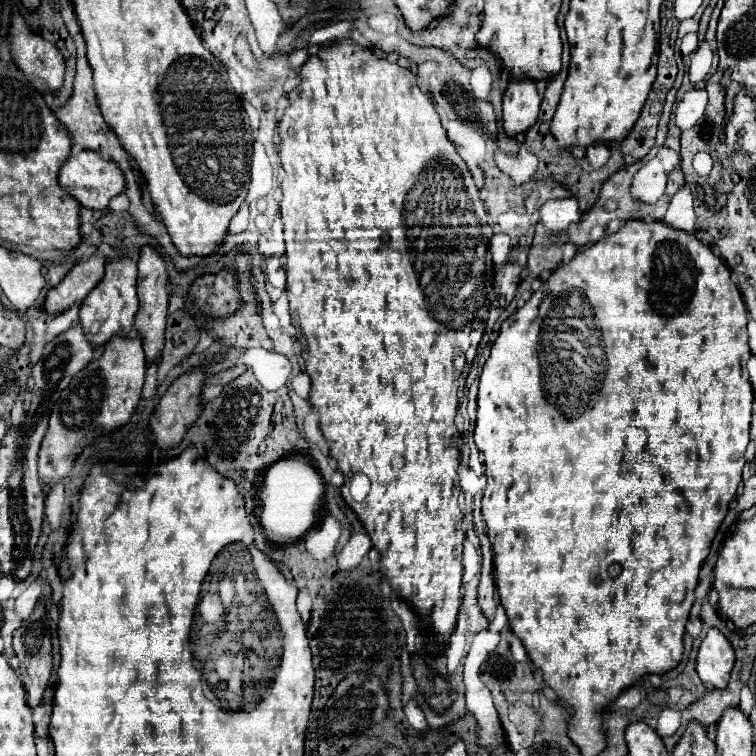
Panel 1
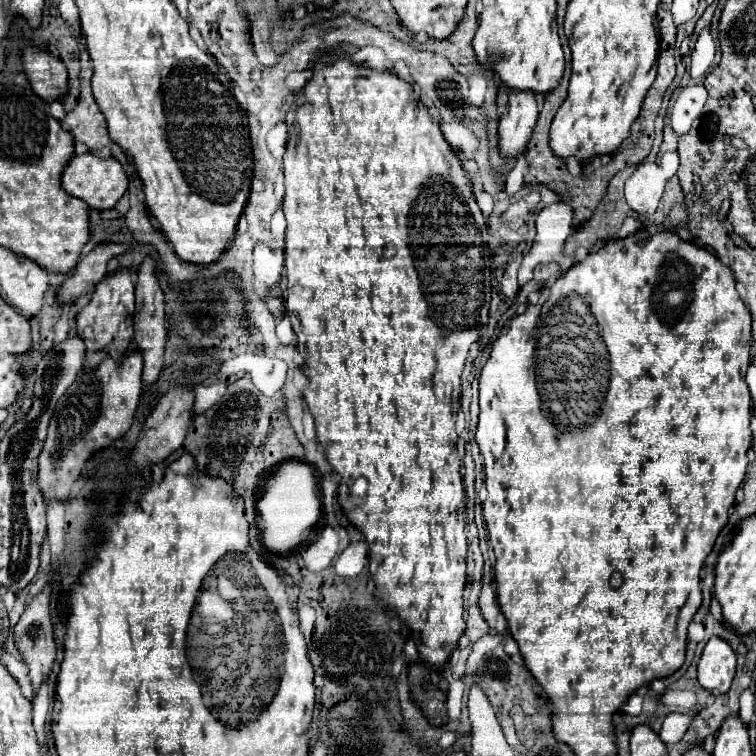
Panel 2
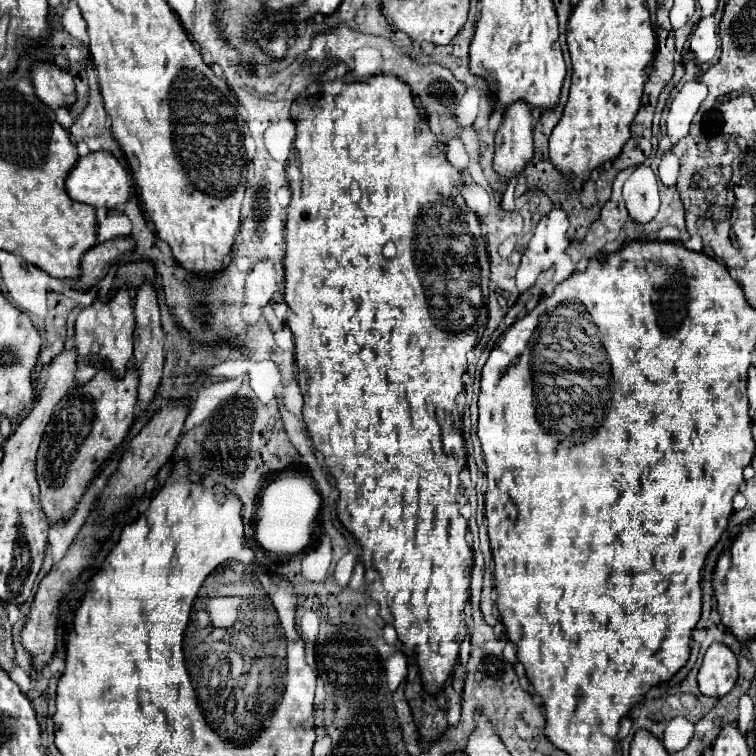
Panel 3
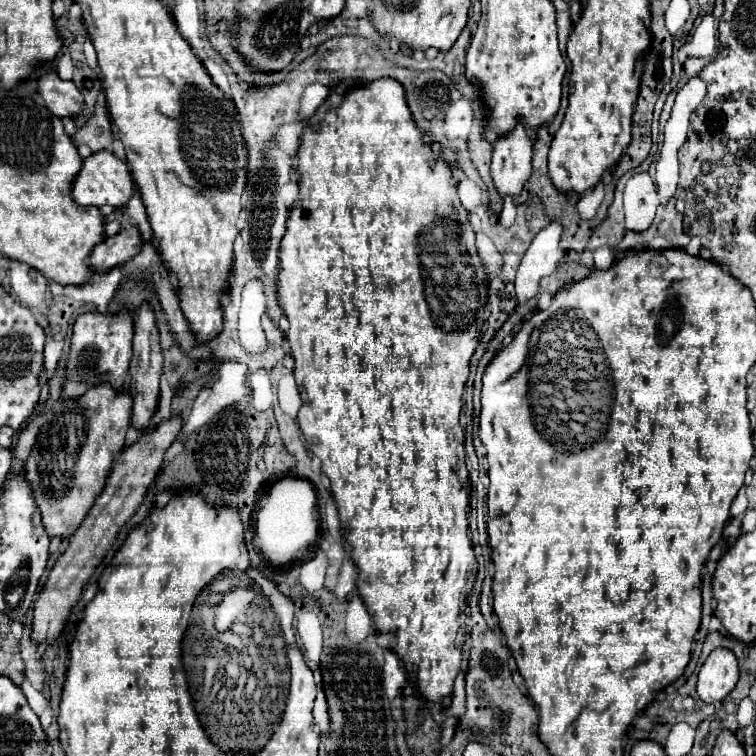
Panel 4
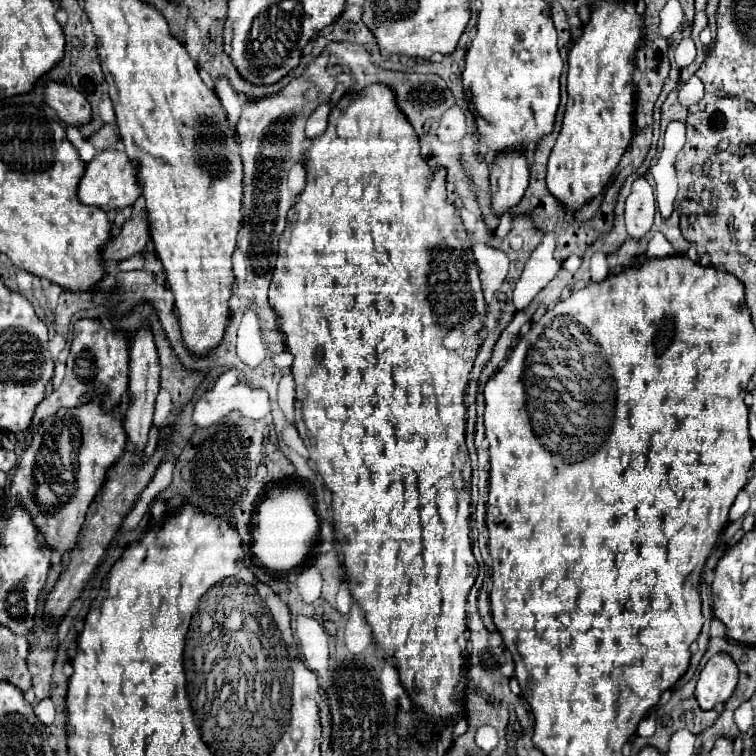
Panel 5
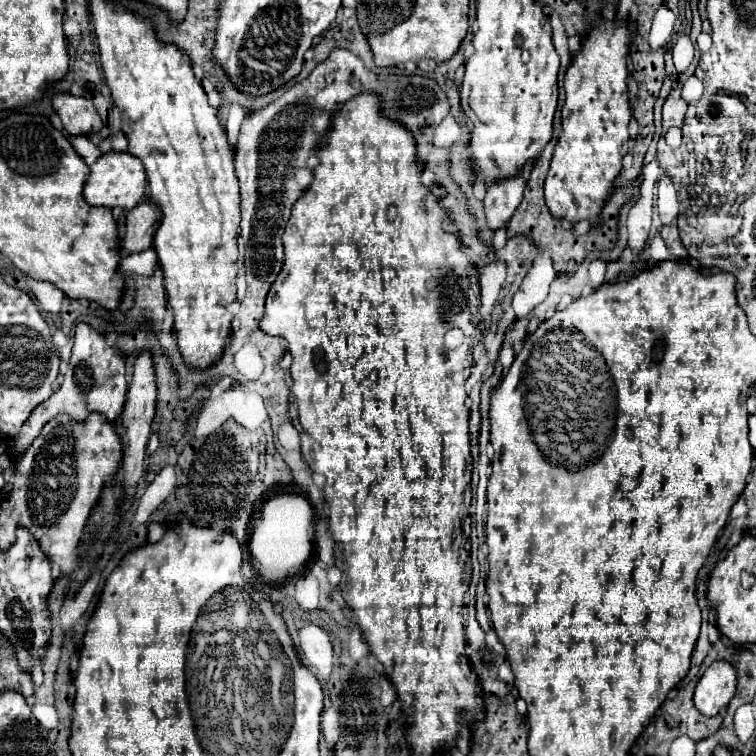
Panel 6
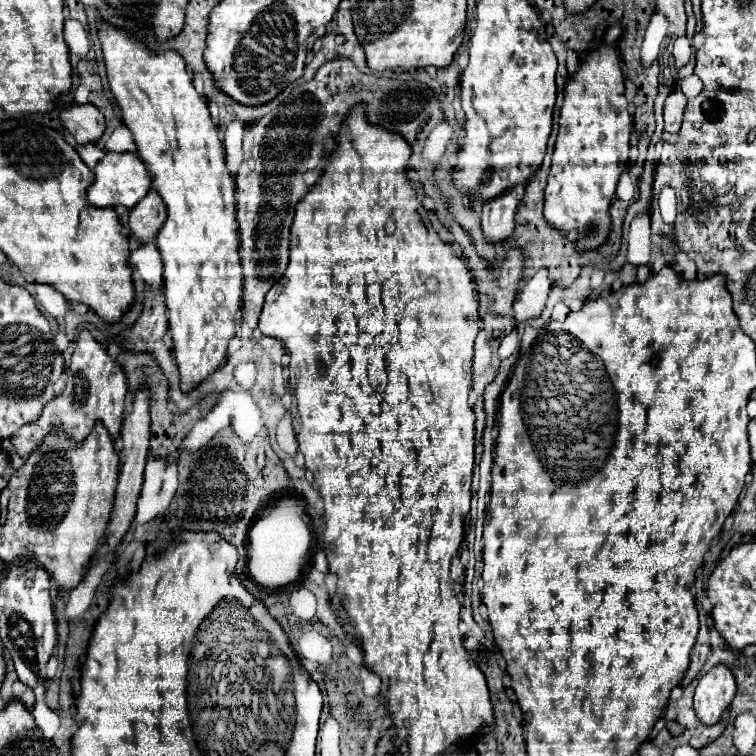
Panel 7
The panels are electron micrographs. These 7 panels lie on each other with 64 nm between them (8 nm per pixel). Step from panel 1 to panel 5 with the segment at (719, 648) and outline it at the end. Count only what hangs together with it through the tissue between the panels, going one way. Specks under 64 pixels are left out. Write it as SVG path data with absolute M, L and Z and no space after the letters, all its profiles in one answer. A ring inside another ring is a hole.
M716 654L700 672L696 684L696 700L702 710L714 710L724 704L738 682L738 668L728 654Z

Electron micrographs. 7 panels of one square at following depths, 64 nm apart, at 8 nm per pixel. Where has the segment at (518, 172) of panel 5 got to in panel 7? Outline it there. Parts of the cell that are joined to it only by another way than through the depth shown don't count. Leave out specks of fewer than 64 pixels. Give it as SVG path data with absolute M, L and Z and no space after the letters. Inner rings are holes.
M510 190L482 206L482 232L486 242L506 242L514 234L514 214L518 206L516 190Z

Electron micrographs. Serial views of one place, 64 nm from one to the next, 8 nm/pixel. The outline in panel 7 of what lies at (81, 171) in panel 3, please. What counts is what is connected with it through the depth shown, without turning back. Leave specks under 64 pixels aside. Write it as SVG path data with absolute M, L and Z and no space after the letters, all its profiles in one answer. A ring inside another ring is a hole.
M106 152L106 156L98 162L98 166L94 168L94 184L88 190L88 202L94 206L118 206L124 204L128 208L136 206L138 200L142 200L150 186L152 186L152 176L148 174L148 168L144 166L144 162L132 154L132 152L124 152L124 154L116 154L116 152Z

